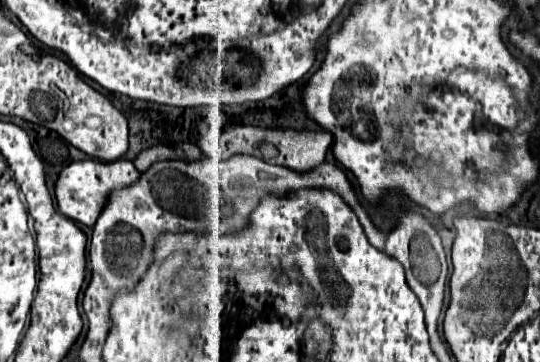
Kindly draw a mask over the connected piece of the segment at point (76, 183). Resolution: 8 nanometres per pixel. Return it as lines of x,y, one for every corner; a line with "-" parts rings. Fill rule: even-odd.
85,159
85,161
75,161
71,165
67,165
57,183
55,183
55,195
57,195
57,203
59,203
59,211
73,219
79,221
87,227
93,227
95,221
101,215
101,209
107,205
109,195
115,189
123,189
129,187
133,183
139,181
139,171
135,169
135,165
127,159
119,159
119,161
111,161
111,163
103,163
103,161
93,161
93,159

